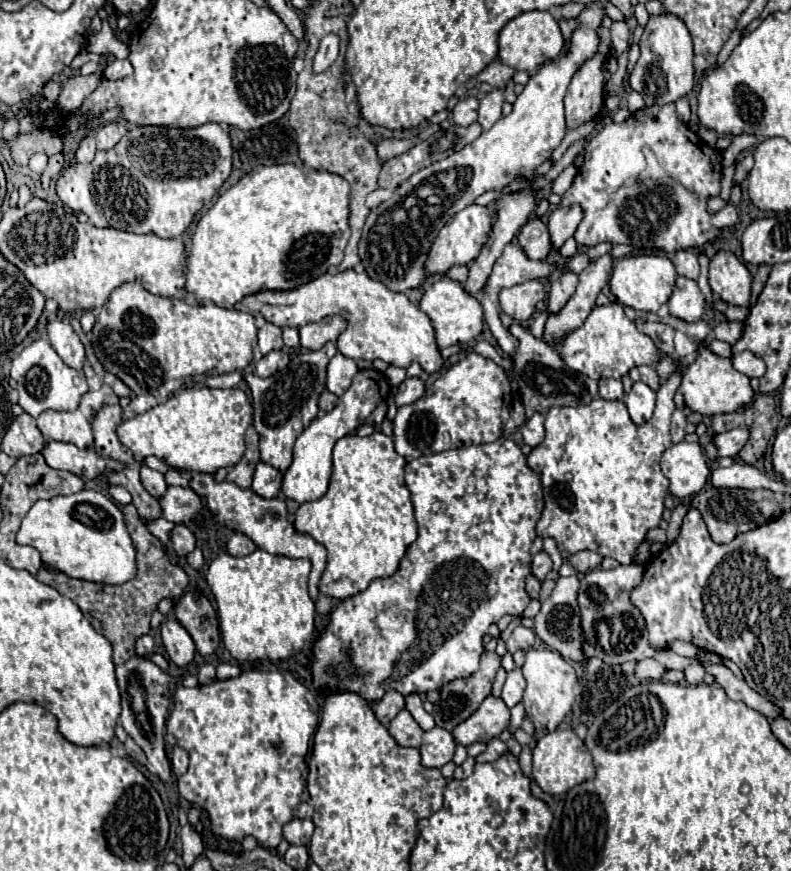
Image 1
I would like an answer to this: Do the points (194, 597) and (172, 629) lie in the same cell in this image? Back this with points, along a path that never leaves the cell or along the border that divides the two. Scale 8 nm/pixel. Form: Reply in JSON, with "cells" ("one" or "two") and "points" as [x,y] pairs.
{"cells":"two","points":[[173,615],[178,619],[178,622],[182,623],[182,626],[194,639],[198,656]]}

